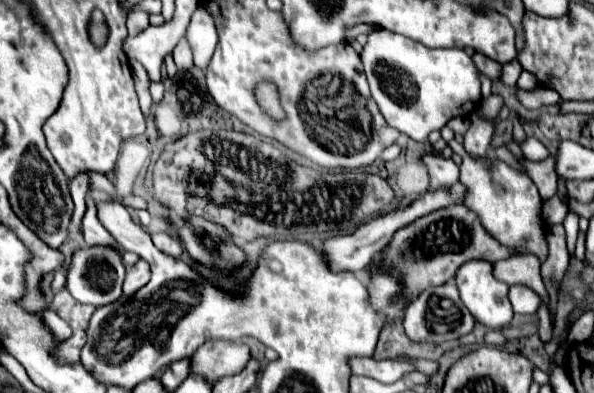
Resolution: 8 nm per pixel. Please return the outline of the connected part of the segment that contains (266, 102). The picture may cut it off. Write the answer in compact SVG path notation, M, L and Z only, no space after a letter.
M264 80L256 88L258 88L258 90L254 90L256 102L264 108L264 112L268 114L268 118L272 118L274 122L282 122L286 116L284 116L284 110L280 106L280 96L278 96L276 86L272 82Z

